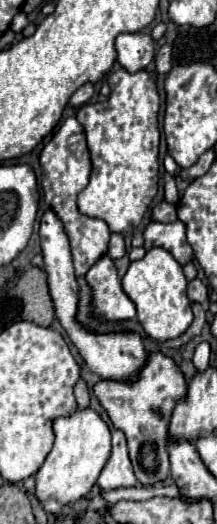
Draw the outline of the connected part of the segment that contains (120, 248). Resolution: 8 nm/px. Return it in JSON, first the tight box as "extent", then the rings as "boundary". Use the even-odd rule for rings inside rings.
{"extent":[108,234,126,260],"boundary":[[[112,234],[110,238],[110,246],[108,246],[108,256],[112,260],[116,258],[122,258],[126,254],[126,244],[124,244],[124,238],[120,234]]]}

